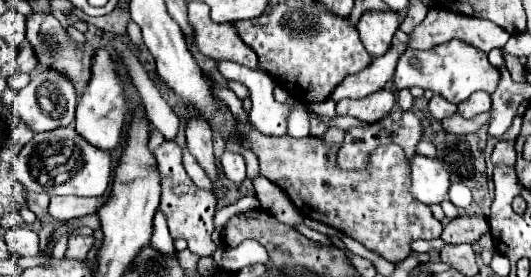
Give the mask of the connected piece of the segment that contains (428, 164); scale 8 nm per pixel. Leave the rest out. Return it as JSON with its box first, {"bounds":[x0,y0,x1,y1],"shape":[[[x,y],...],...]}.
{"bounds":[408,154,450,204],"shape":[[[416,154],[408,158],[410,166],[410,194],[424,204],[440,204],[450,188],[450,176],[436,158]]]}

